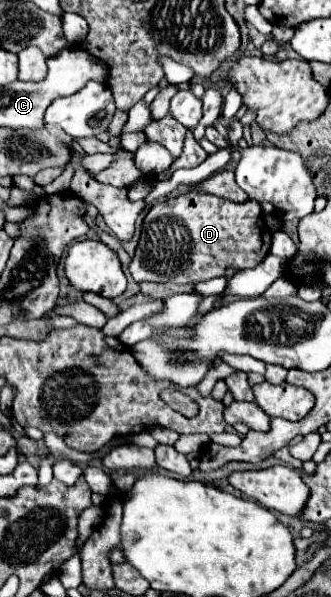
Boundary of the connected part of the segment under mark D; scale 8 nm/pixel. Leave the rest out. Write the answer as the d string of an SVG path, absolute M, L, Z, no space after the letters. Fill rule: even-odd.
M186 192L148 210L130 272L136 282L202 282L224 276L228 268L258 266L266 258L268 248L270 230L256 200L236 204L216 196Z

